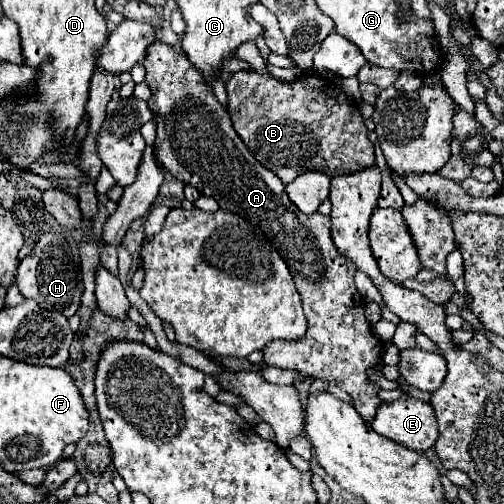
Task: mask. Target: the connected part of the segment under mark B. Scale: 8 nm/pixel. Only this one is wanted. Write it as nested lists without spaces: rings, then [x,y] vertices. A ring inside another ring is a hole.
[[[236,72],[226,82],[226,92],[234,130],[254,158],[284,184],[306,170],[344,176],[376,166],[374,144],[368,140],[358,106],[342,90],[332,88],[318,76],[282,82],[256,72]]]

